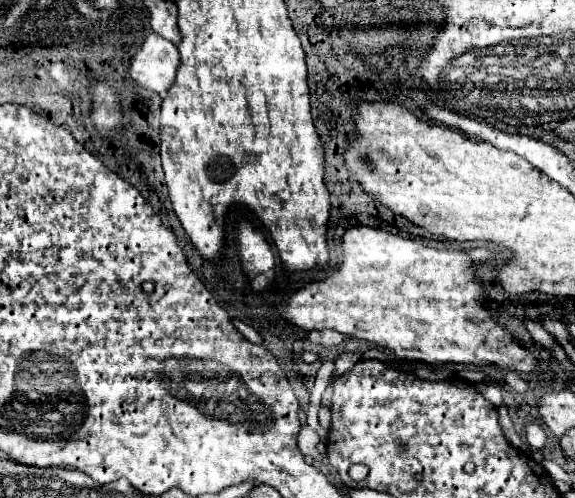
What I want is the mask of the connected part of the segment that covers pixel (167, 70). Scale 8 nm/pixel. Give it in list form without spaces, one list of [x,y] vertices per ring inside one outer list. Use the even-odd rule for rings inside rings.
[[[150,33],[144,45],[136,51],[130,61],[130,77],[144,89],[166,95],[168,87],[176,79],[176,69],[180,67],[180,53],[174,43]]]

